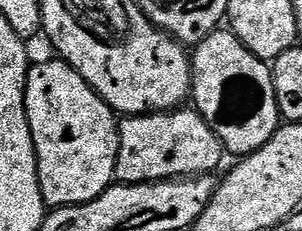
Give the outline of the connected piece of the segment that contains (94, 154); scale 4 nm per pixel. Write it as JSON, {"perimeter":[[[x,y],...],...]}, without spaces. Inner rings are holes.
{"perimeter":[[[40,61],[31,66],[24,102],[34,139],[38,183],[48,207],[81,205],[98,199],[113,184],[120,146],[117,114],[67,61]]]}

